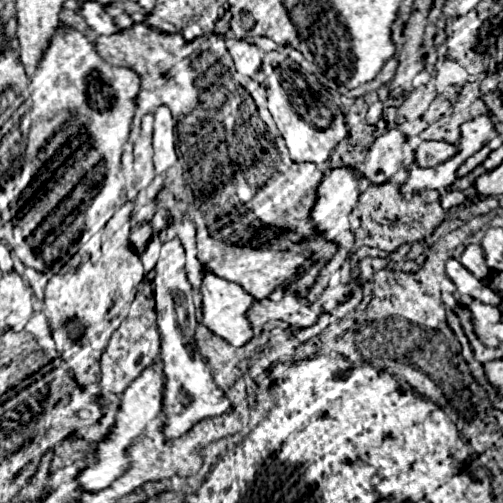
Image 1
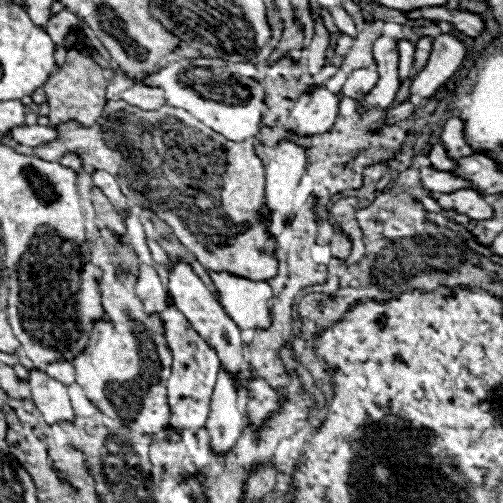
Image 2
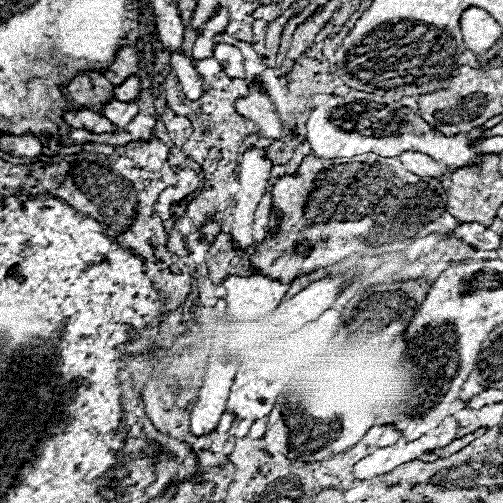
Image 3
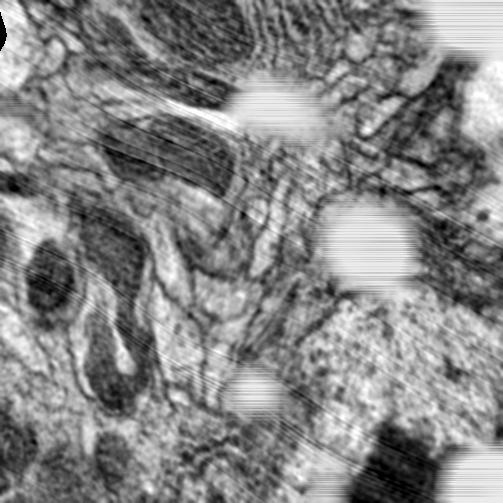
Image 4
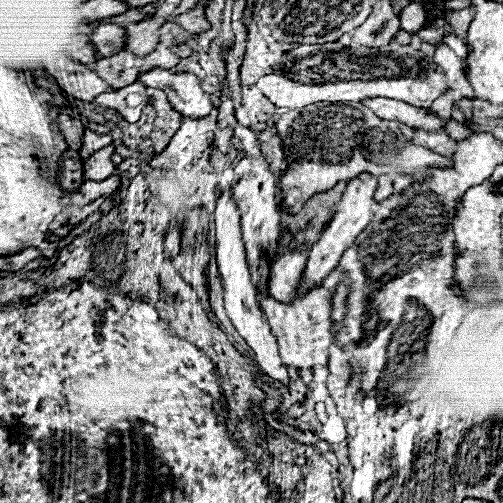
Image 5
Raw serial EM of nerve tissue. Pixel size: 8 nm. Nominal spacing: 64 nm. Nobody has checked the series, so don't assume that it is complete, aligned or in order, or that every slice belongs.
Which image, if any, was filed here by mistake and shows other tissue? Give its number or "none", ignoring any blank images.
none

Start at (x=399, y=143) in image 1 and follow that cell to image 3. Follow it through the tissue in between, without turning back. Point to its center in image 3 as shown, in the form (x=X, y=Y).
(x=257, y=107)

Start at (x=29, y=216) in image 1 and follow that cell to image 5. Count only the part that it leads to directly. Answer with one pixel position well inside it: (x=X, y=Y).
(x=476, y=232)

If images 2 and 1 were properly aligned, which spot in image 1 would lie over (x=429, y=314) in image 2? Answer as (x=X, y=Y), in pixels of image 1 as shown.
(x=377, y=396)

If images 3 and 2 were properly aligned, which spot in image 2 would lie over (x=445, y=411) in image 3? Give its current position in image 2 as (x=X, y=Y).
(x=7, y=312)

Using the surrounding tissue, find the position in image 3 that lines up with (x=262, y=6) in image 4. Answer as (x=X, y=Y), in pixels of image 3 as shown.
(x=351, y=14)

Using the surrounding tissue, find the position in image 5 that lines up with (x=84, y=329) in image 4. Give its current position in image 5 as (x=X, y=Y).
(x=434, y=325)

